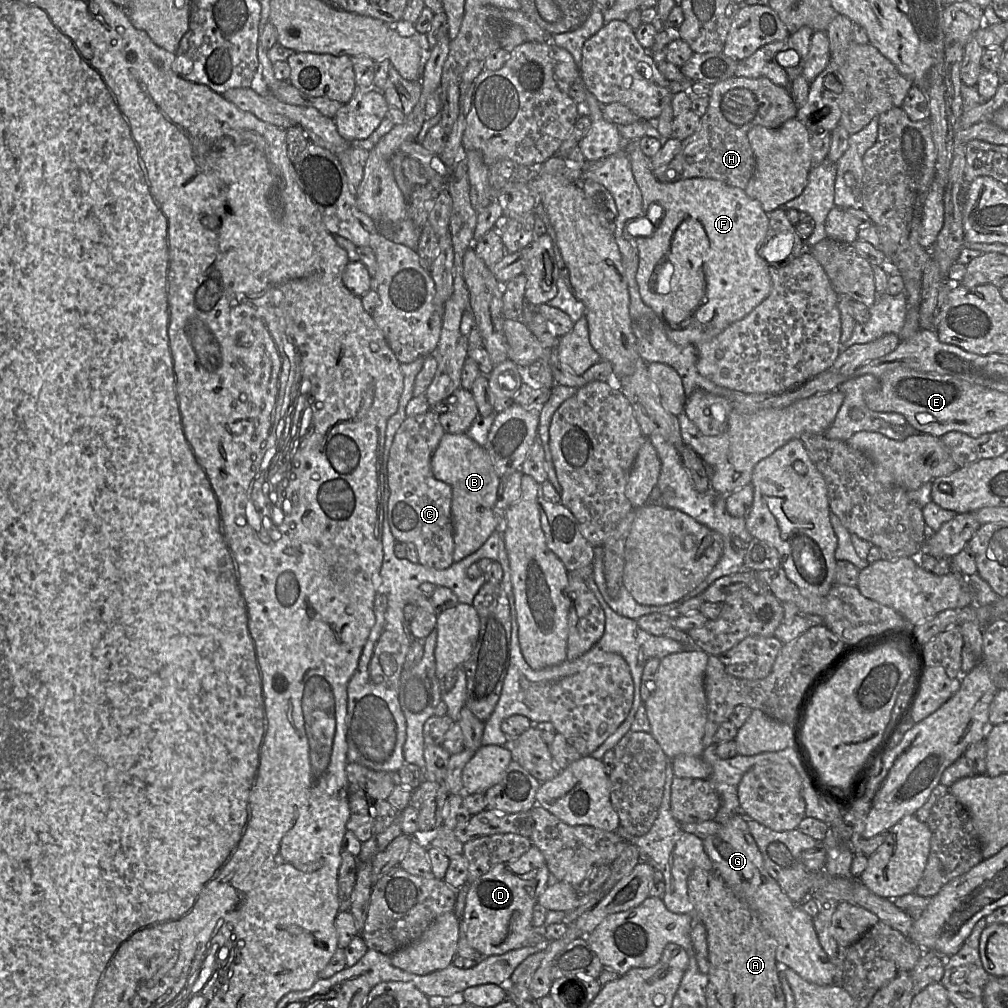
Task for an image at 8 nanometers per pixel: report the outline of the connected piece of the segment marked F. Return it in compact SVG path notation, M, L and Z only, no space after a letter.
M638 141L627 142L627 147L625 147L624 150L627 152L634 178L642 194L642 210L644 216L651 204L656 203L663 208L663 216L658 224L654 225L652 234L644 237L636 237L635 239L635 247L638 253L636 281L641 298L662 321L665 332L673 343L680 346L686 346L697 345L701 342L711 340L729 325L747 316L754 308L762 303L771 292L772 283L769 274L770 263L768 263L760 254L760 248L766 241L769 229L769 215L763 210L761 204L757 200L748 197L744 190L727 185L719 180L691 178L673 183L659 182L653 174L651 159L645 156L642 152Z

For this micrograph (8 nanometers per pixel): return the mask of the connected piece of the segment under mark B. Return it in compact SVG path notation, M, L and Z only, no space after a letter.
M444 433L432 456L431 469L437 480L452 488L453 561L459 562L476 552L495 530L501 528L500 518L496 516L494 508L500 477L496 474L485 447L466 433Z

